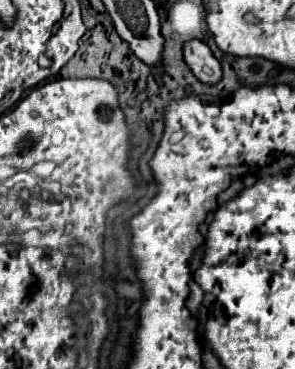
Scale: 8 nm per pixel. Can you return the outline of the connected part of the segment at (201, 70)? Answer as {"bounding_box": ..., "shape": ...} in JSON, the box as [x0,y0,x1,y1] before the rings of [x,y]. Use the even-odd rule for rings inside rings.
{"bounding_box":[182,40,222,84],"shape":[[[188,40],[182,48],[184,62],[192,70],[192,74],[206,84],[214,84],[222,76],[220,62],[214,58],[210,48],[202,40]]]}

